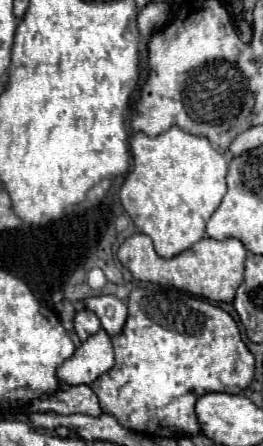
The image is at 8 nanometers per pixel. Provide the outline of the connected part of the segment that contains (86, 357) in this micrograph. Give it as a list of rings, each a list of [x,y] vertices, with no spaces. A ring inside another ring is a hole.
[[[100,330],[82,342],[80,348],[56,370],[56,378],[60,384],[78,386],[92,384],[100,374],[110,370],[114,364],[114,354],[110,346],[110,336]]]

